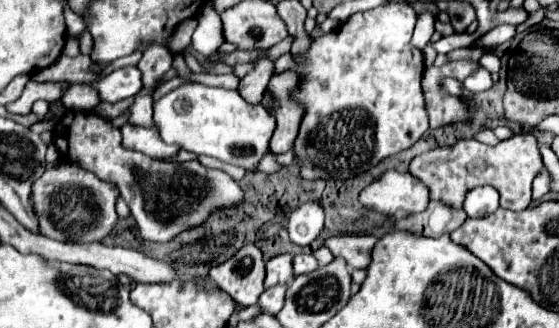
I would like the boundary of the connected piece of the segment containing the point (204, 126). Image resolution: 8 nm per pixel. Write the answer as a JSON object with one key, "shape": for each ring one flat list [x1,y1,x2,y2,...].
{"shape":[[186,83,154,103,154,123,166,143,178,143,196,155,216,157,224,163,240,165,246,171,258,171,260,159,270,153,270,139,276,131,276,119,262,105,244,101,238,91]]}

